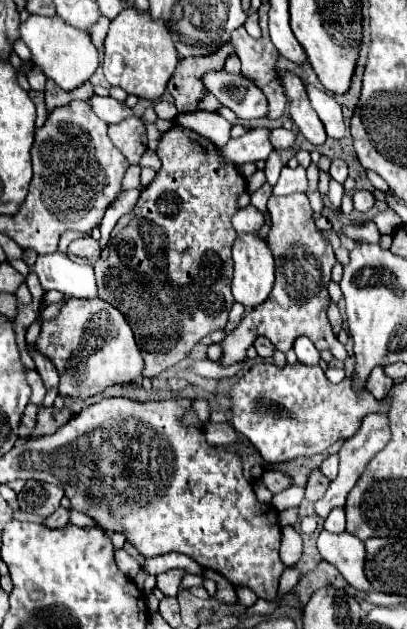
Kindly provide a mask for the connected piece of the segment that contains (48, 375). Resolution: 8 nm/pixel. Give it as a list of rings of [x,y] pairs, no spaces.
[[[35,347],[29,349],[29,355],[33,357],[35,369],[37,369],[37,373],[41,375],[41,379],[43,379],[43,383],[45,383],[45,389],[47,389],[47,395],[45,395],[45,399],[43,399],[41,405],[43,405],[43,407],[53,407],[53,401],[55,401],[55,397],[57,397],[59,373],[55,371],[53,363],[49,363],[47,357],[43,357],[43,355],[39,355],[39,353],[35,351]]]

